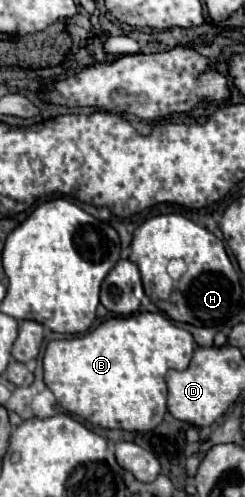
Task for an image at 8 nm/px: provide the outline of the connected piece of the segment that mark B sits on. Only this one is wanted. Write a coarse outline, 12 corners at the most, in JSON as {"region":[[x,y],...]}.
{"region":[[162,313],[50,341],[44,383],[96,427],[150,431],[192,335]]}

